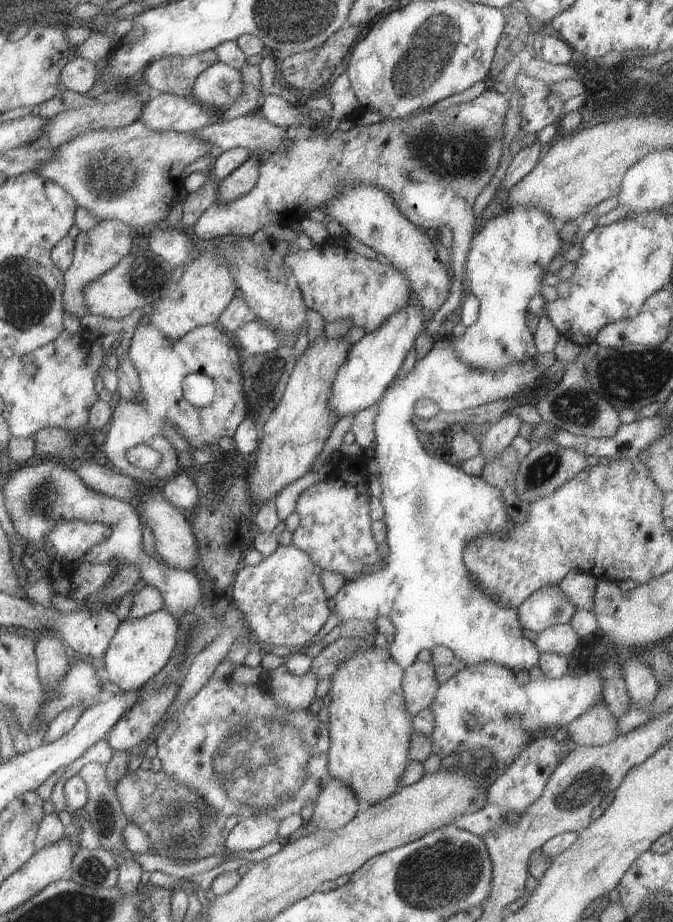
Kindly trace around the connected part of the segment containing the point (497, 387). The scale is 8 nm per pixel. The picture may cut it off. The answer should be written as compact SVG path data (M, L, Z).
M441 335L434 339L432 348L421 360L417 360L411 370L403 378L395 378L383 394L376 400L377 412L373 418L374 428L374 460L377 463L378 481L381 487L380 504L383 508L383 524L386 528L388 556L385 566L375 570L369 576L361 576L344 581L334 596L333 608L337 620L347 622L364 620L372 622L379 616L387 616L394 626L394 639L389 645L389 656L402 668L415 662L420 650L443 645L453 652L457 663L462 666L473 666L479 662L493 662L505 666L514 673L519 670L531 670L538 664L540 655L535 644L523 634L519 622L517 608L499 606L497 598L485 594L469 570L463 564L463 550L467 542L477 538L483 532L505 532L511 530L515 523L509 518L505 502L498 488L487 484L480 476L472 477L465 474L459 466L443 460L440 454L422 447L413 428L413 404L415 400L429 398L439 404L445 412L457 412L465 408L475 408L496 400L509 400L514 406L532 405L549 386L543 386L541 372L543 368L533 359L525 362L513 362L501 370L486 370L471 366L453 352L451 339Z

